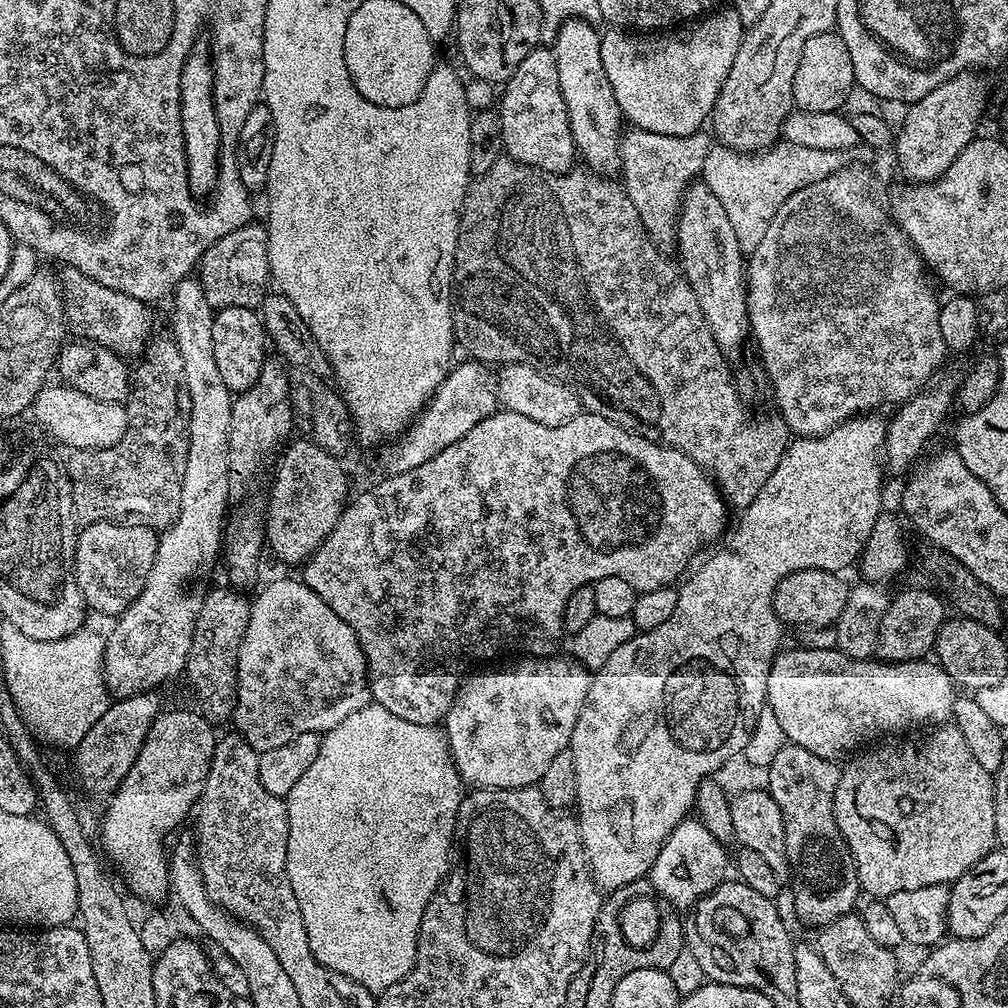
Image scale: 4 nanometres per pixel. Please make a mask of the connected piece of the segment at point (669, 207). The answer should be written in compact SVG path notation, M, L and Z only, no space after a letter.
M632 126L621 135L618 176L624 193L630 202L634 202L634 210L638 210L638 218L642 218L642 226L648 237L665 254L673 251L676 242L676 220L680 217L684 192L690 185L697 183L713 145L713 137L704 130L694 134L667 136Z

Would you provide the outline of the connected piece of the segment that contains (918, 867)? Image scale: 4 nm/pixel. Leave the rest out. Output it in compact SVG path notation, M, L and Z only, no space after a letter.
M948 722L943 726L933 727L931 731L932 733L917 748L912 744L900 744L897 748L869 747L864 750L869 750L869 752L861 751L856 754L861 754L861 756L853 755L851 757L853 760L848 765L846 763L843 765L838 790L834 794L836 825L843 834L848 849L852 852L852 860L856 863L856 873L860 879L861 889L869 897L887 898L887 896L898 890L918 890L918 886L951 885L964 872L975 869L977 862L982 858L986 858L986 854L990 854L997 847L996 823L994 822L996 785L993 773L982 770L981 764L974 759L974 754L970 751L970 745L967 744L966 738L962 738L962 730L958 730L955 724Z

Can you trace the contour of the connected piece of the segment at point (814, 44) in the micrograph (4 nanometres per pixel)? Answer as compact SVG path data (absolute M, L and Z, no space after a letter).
M839 32L814 34L814 38L802 46L802 58L798 58L792 103L802 112L840 112L855 84L854 62L850 62L850 50L846 50L846 42L842 42Z

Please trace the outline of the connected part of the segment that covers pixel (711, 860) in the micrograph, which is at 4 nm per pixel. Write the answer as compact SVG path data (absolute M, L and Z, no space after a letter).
M689 818L682 821L681 824L678 825L677 828L675 828L675 830L666 838L666 842L662 846L662 850L658 854L658 858L654 858L654 862L652 863L650 879L652 885L654 886L654 890L656 891L656 896L659 897L659 899L664 899L664 902L667 902L669 905L671 905L671 907L677 910L691 909L693 905L697 904L701 898L714 891L714 889L718 887L719 884L724 883L730 872L730 852L728 856L728 851L729 849L725 847L725 845L718 842L718 838L714 838L714 834L710 834L710 830L706 830L706 826L700 821L700 819Z

